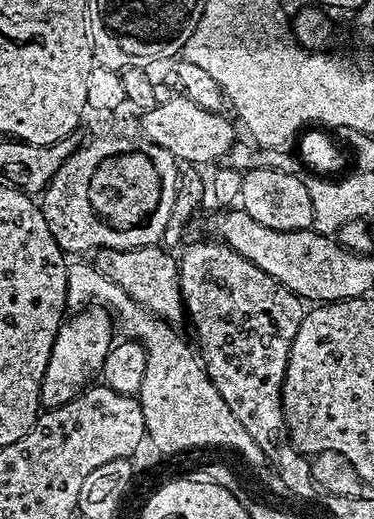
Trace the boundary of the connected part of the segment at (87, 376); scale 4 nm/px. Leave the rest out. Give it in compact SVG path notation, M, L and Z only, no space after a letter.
M84 306L74 310L72 314L57 330L55 345L51 349L51 357L43 373L41 407L45 409L58 407L71 401L90 386L100 376L103 365L107 361L107 353L113 348L115 342L115 336L113 336L115 319L104 306Z

